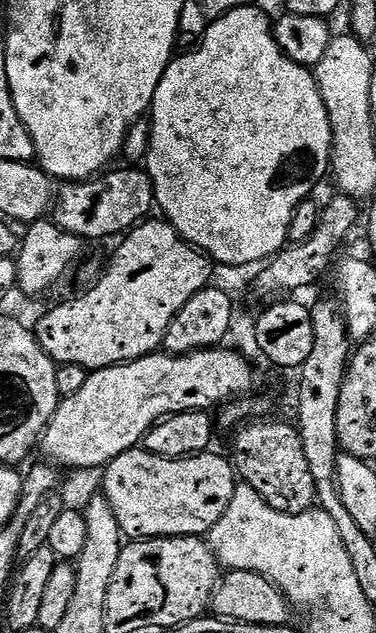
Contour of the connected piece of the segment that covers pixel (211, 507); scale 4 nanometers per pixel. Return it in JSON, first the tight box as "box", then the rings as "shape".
{"box":[102,447,238,539],"shape":[[[137,447],[110,462],[102,473],[102,496],[110,503],[114,519],[118,519],[121,534],[128,539],[200,537],[208,534],[214,523],[226,515],[226,507],[230,507],[230,499],[234,499],[238,484],[231,460],[212,452],[197,453],[195,457],[159,457],[143,447]]]}

